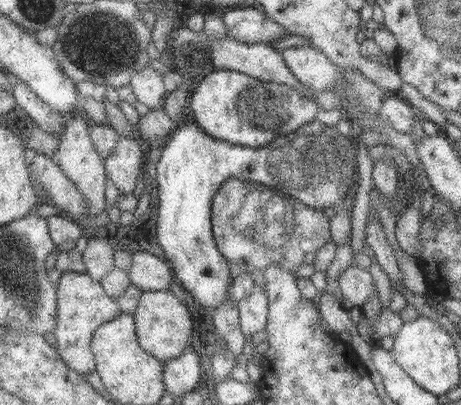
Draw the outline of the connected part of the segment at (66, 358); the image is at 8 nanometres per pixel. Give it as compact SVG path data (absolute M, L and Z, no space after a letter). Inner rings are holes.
M68 271L62 273L59 286L58 326L54 328L57 351L63 361L76 372L85 375L96 370L95 353L91 350L96 330L114 321L121 314L116 299L103 290L102 283L87 273Z

